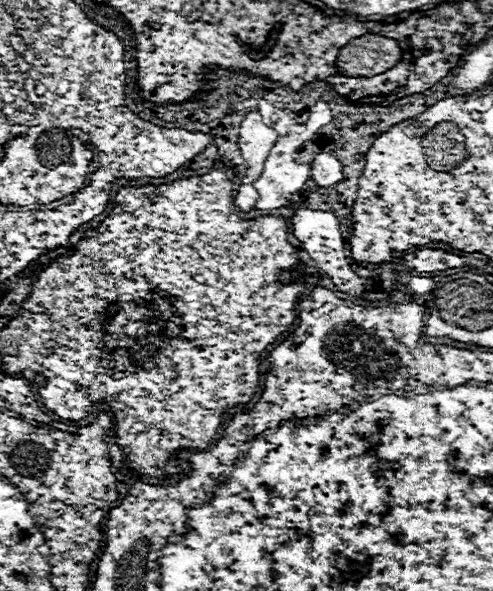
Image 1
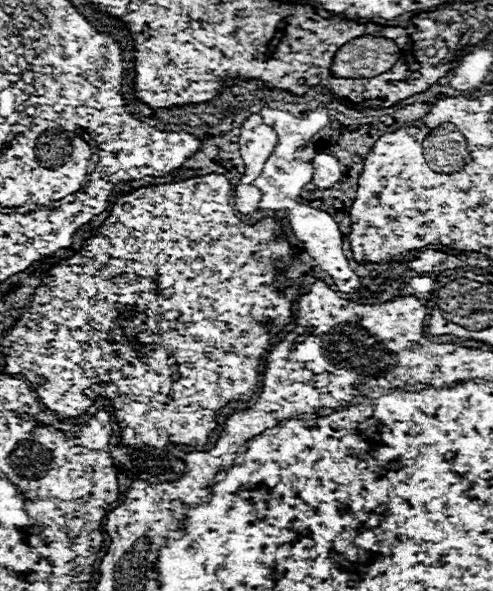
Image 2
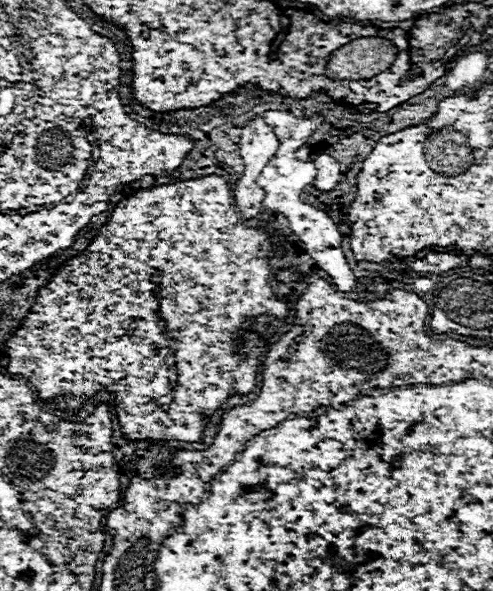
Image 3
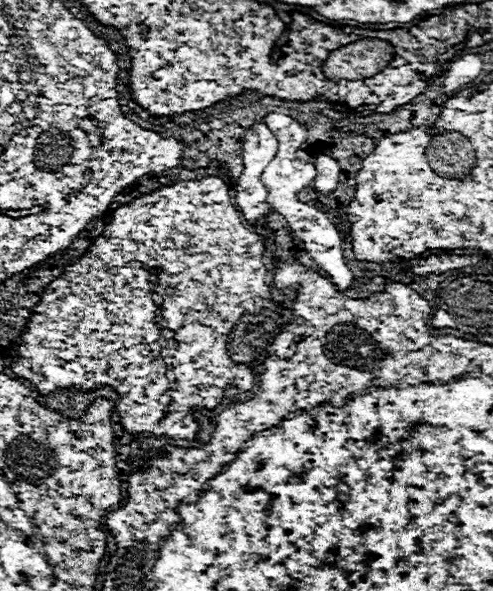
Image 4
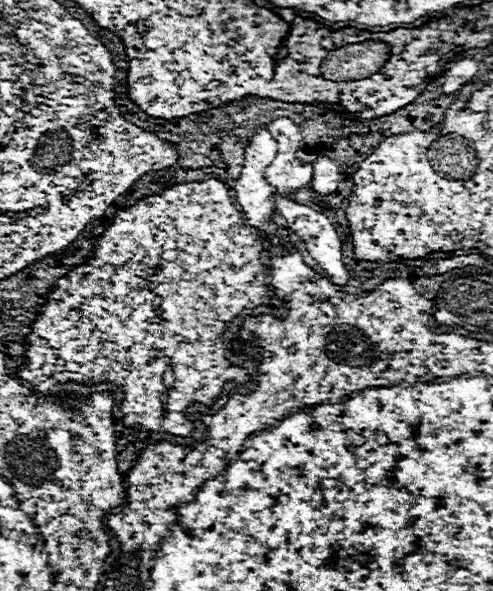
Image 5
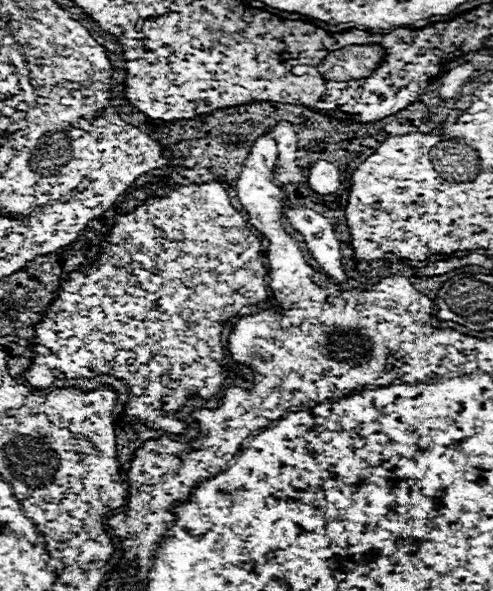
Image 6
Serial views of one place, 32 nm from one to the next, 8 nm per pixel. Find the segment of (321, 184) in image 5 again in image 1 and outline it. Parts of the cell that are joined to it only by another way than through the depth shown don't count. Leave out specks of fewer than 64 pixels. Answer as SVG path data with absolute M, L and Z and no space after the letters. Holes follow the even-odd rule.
M318 154L312 162L312 180L322 188L336 186L344 180L342 162L330 154Z

